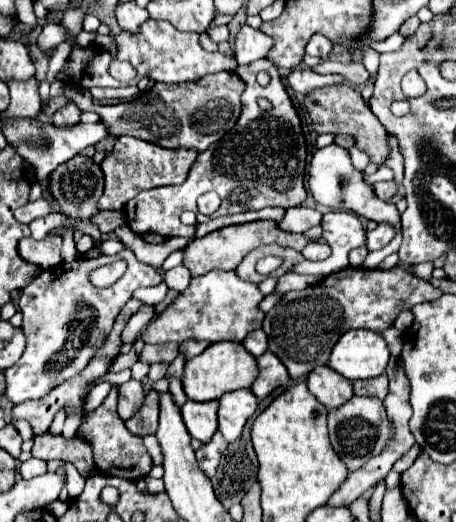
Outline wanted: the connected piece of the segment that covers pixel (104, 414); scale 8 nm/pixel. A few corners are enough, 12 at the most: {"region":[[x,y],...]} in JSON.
{"region":[[118,387],[84,415],[80,437],[92,443],[106,475],[138,479],[152,459],[142,437],[116,413]]}

